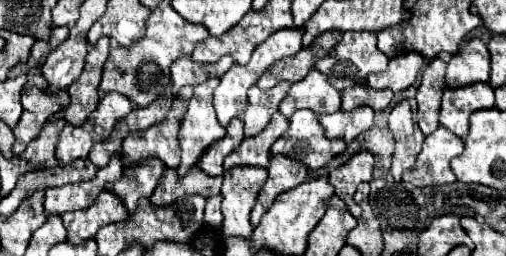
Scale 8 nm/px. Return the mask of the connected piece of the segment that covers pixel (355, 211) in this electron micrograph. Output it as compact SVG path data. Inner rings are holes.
M360 151L356 155L352 155L352 159L348 163L330 171L330 175L328 175L328 181L334 187L336 197L340 197L348 205L350 213L356 219L360 219L362 209L354 201L354 191L360 183L372 179L372 169L374 169L374 155L370 151Z

